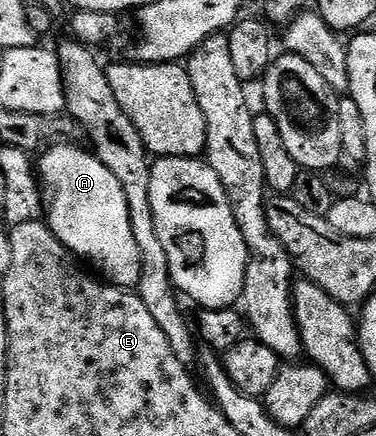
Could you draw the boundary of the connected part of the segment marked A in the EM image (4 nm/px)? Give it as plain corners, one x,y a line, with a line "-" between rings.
56,142
39,157
38,175
44,189
46,223
73,256
92,260
91,267
97,273
104,272
100,274
107,283
135,289
142,274
142,254
130,226
130,206
126,204
124,187
106,170
95,151
78,145

